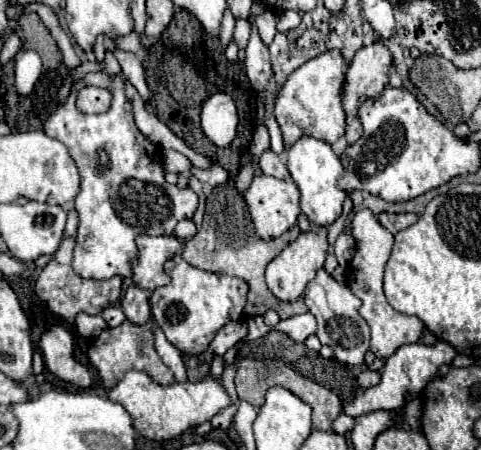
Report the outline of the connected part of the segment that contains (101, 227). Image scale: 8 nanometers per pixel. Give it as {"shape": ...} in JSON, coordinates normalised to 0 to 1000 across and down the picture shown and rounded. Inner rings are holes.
{"shape":[[[185,160],[168,182],[160,182],[148,200],[143,222],[123,236],[94,271],[94,298],[131,316],[143,329],[148,351],[156,356],[164,382],[168,382],[168,427],[156,440],[156,462],[164,471],[164,511],[160,511],[160,542],[156,542],[156,569],[152,569],[152,600],[168,618],[193,618],[193,622],[222,622],[231,613],[272,613],[272,578],[281,573],[281,529],[289,520],[314,520],[314,524],[356,524],[360,507],[380,484],[401,484],[410,467],[410,431],[385,413],[372,418],[368,409],[343,404],[343,382],[335,369],[331,324],[322,324],[281,276],[277,262],[277,231],[260,213],[260,173],[243,164],[235,178],[218,160]],[[202,187],[206,196],[218,196],[235,209],[231,240],[214,253],[181,258],[168,253],[156,240],[156,218],[168,191]]]}

